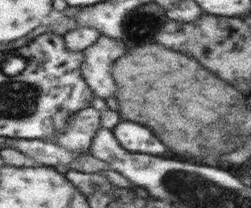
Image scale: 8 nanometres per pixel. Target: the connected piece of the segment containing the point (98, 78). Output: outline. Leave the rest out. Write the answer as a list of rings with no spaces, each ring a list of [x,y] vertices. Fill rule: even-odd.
[[[102,33],[98,34],[97,44],[84,50],[86,53],[86,62],[81,66],[83,74],[89,87],[93,92],[101,98],[117,97],[117,90],[119,85],[115,81],[113,72],[113,62],[117,58],[121,58],[125,54],[125,42],[119,42],[115,38],[103,36]]]

